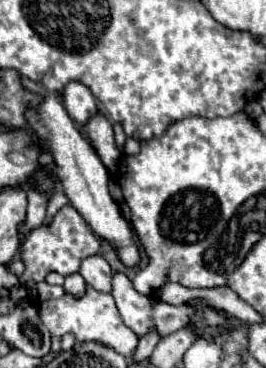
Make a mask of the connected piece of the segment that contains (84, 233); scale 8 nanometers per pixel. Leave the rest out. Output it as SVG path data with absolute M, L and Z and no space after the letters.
M66 205L56 213L54 221L48 227L32 229L26 235L20 247L22 261L26 265L26 285L34 287L36 283L44 281L44 277L50 271L56 271L60 275L76 273L80 269L80 259L86 259L88 255L96 255L98 249L100 249L100 241L94 237L94 233L84 223L84 219L80 219L80 213L72 205Z

